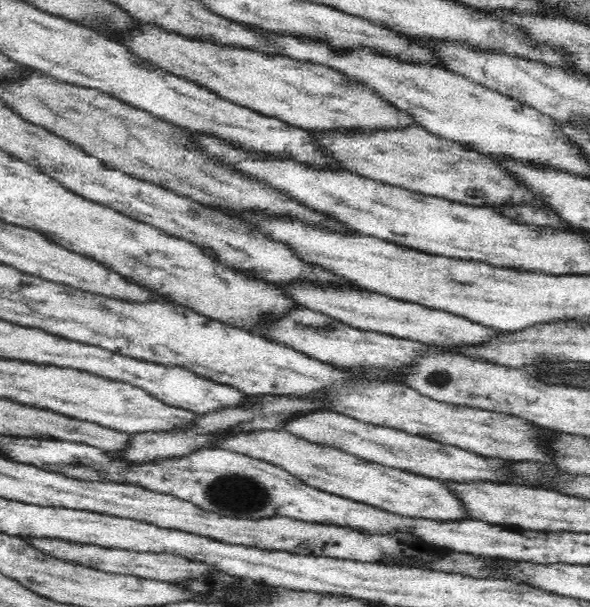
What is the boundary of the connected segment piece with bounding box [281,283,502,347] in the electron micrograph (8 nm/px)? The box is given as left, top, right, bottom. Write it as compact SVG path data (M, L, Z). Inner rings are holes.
M303 283L298 287L282 287L289 295L295 296L297 302L306 306L306 309L340 321L352 328L367 332L382 333L400 339L420 342L428 346L454 346L456 344L482 344L490 340L501 331L486 328L466 318L434 309L422 307L422 305L392 299L379 293L368 290L354 291L354 289L324 289L324 287L310 287Z

